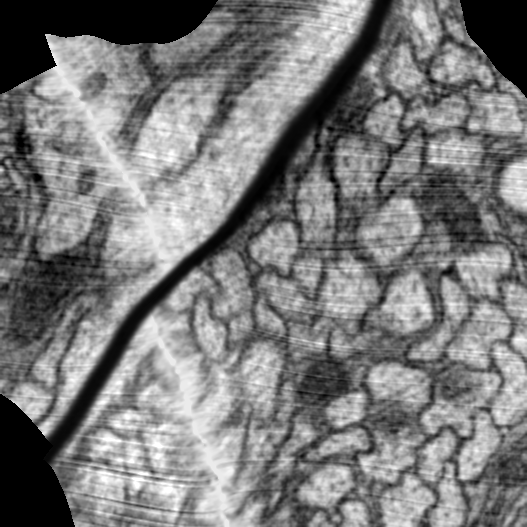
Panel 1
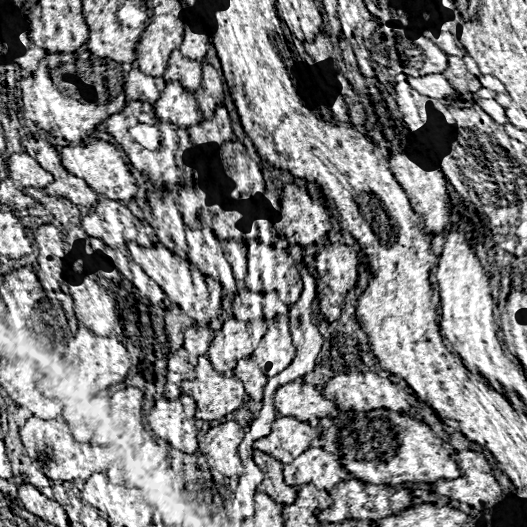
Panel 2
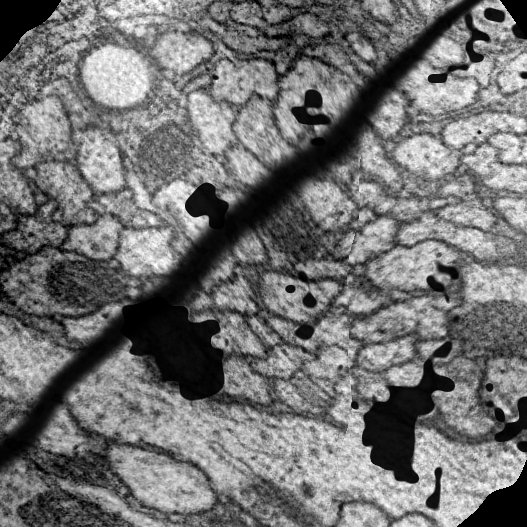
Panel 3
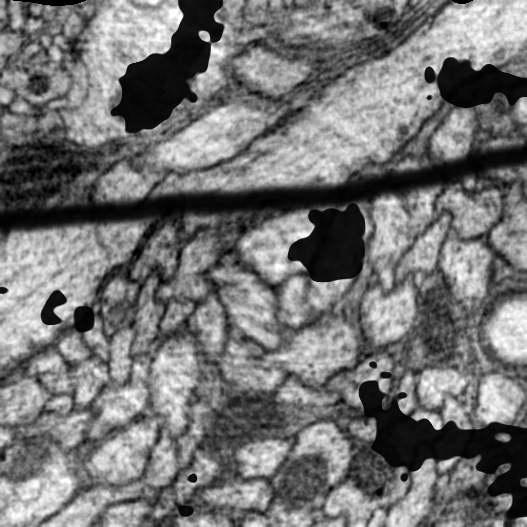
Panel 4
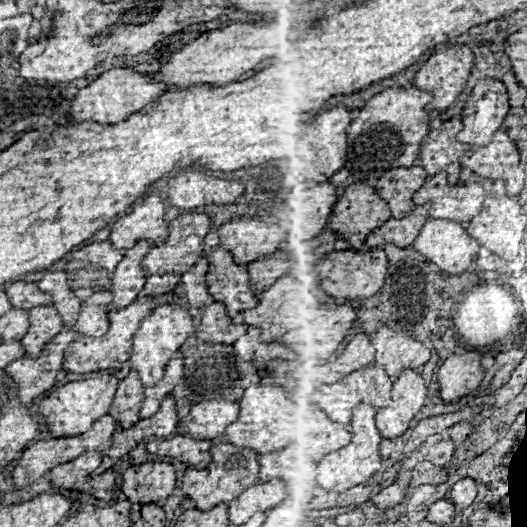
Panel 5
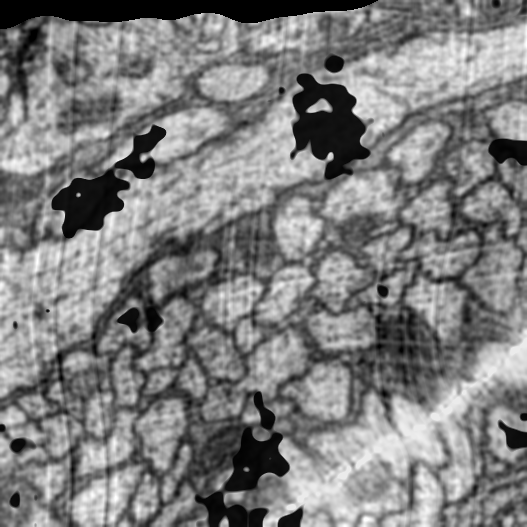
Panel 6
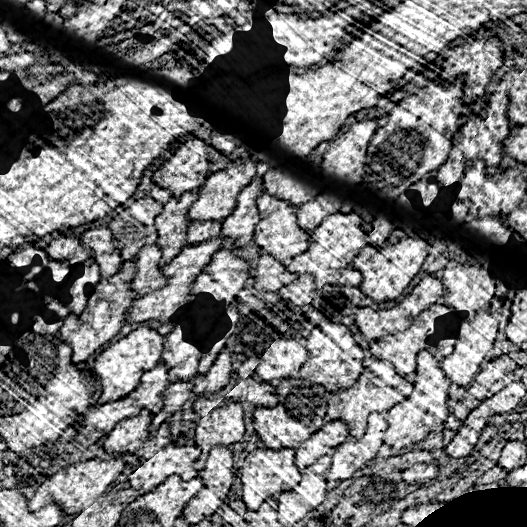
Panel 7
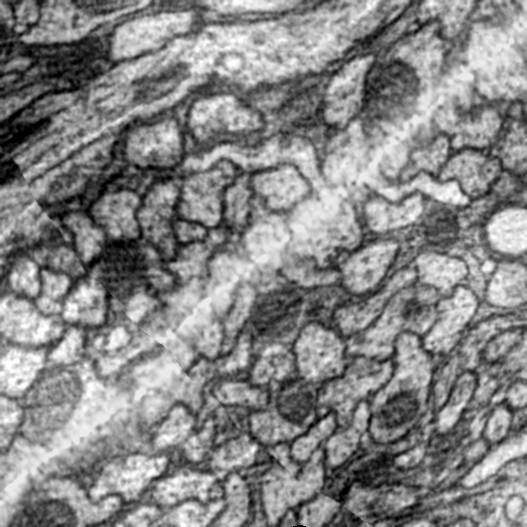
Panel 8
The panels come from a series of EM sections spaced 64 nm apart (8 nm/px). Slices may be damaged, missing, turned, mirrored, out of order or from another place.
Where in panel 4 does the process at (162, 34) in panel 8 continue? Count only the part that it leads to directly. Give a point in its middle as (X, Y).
(119, 192)

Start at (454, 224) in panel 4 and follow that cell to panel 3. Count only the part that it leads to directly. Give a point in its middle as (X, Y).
(64, 182)

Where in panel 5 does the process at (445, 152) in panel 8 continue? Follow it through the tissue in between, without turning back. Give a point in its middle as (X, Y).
(402, 233)

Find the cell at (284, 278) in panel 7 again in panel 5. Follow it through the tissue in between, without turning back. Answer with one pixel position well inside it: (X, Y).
(216, 327)

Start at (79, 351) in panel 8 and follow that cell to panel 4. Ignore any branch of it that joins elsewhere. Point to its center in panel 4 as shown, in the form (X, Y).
(62, 405)

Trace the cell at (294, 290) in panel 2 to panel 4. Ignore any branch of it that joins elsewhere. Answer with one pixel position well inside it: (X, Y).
(200, 255)

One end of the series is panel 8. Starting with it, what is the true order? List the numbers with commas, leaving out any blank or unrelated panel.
8, 2, 7, 3, 5, 1, 6, 4

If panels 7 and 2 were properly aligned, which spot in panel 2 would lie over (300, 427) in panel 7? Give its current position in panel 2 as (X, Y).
(23, 318)

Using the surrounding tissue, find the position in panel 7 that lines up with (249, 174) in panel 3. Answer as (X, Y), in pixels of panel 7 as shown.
(420, 293)

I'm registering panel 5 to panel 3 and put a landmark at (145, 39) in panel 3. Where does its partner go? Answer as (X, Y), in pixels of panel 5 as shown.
(493, 356)

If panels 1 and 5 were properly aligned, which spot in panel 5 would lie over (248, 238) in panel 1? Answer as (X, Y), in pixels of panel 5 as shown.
(229, 218)

